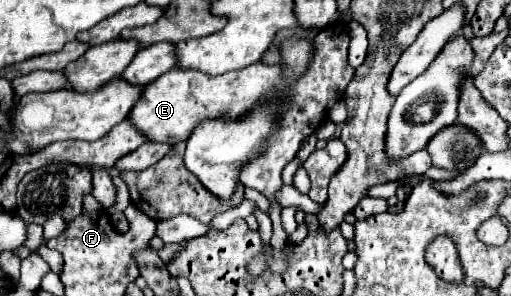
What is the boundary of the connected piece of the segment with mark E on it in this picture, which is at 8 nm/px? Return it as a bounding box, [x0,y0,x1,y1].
[129,24,355,272]

